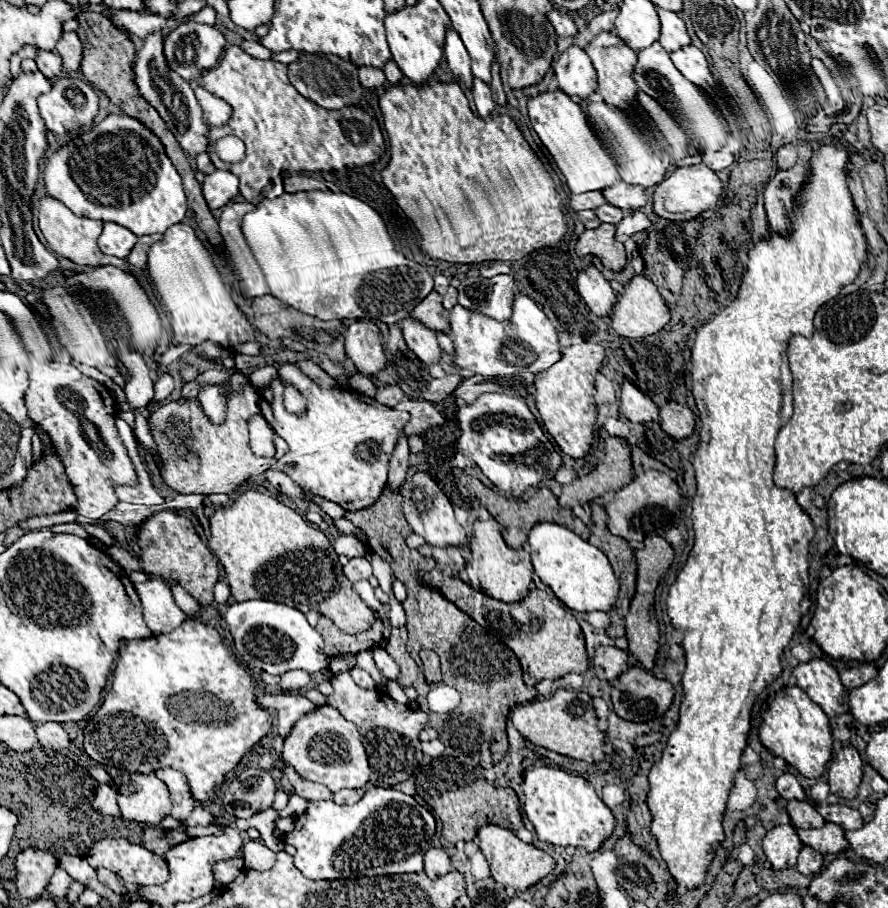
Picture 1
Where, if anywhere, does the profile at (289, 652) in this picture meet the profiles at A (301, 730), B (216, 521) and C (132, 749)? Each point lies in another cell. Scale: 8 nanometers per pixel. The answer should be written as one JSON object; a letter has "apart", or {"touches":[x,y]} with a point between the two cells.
{"A":"apart","B":{"touches":[272,601]},"C":{"touches":[240,662]}}

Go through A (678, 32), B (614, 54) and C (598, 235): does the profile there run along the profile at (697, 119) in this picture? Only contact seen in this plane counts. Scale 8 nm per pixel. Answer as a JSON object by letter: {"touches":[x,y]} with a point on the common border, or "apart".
{"A":{"touches":[663,47]},"B":{"touches":[632,73]},"C":"apart"}

